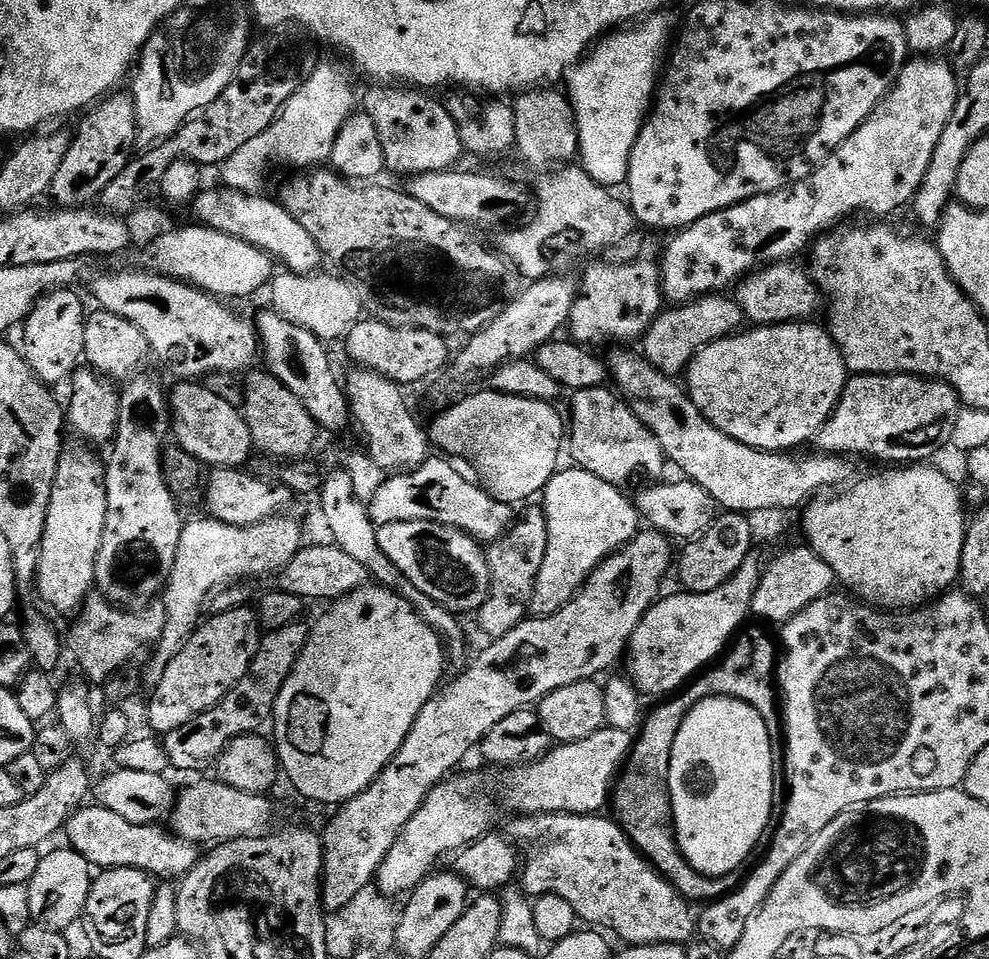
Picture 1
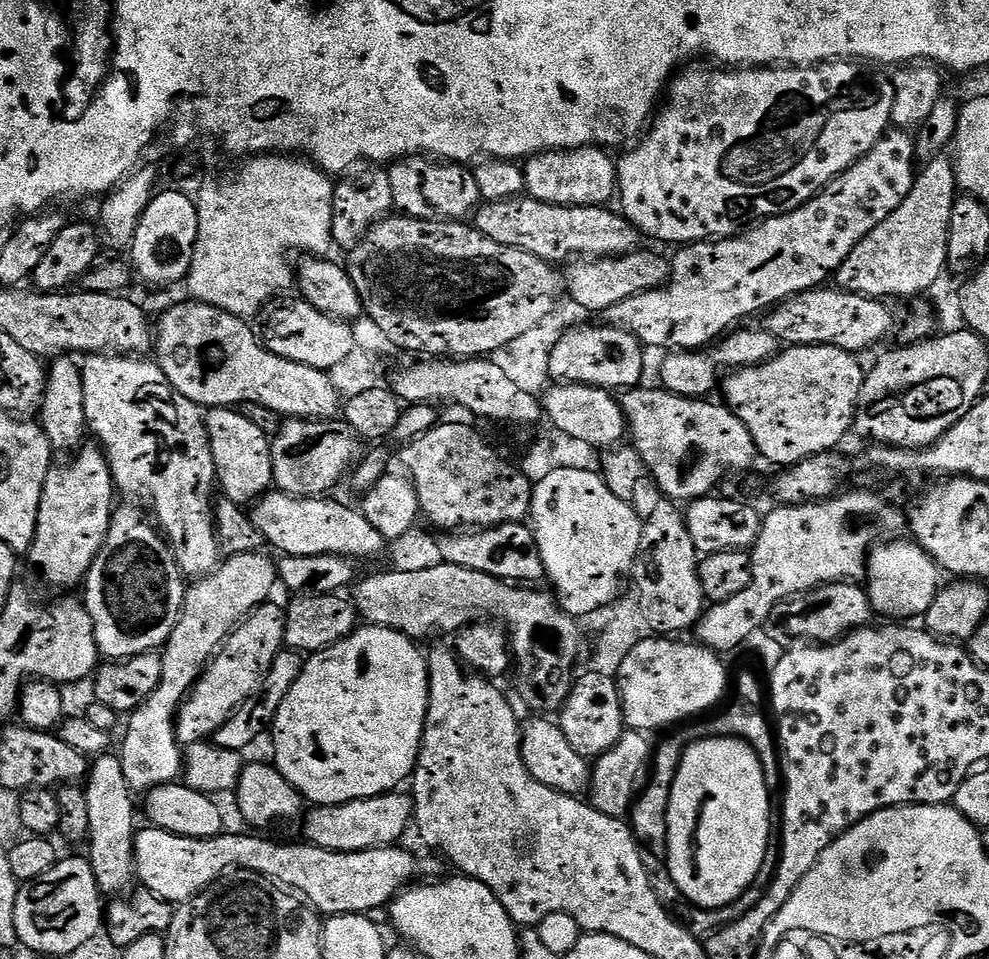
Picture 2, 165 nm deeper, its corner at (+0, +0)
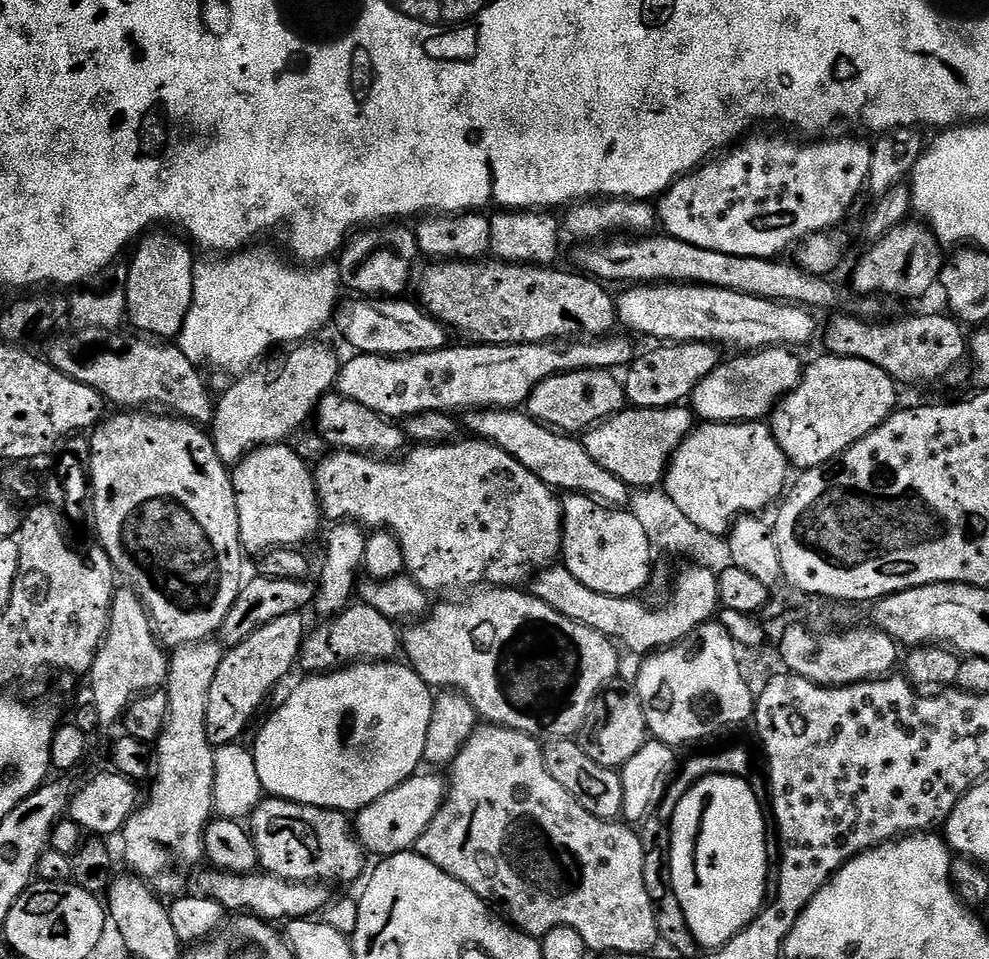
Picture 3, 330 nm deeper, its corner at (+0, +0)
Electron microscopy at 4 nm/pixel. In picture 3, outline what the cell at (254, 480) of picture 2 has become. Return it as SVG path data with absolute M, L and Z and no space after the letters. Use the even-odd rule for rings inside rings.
M287 443L263 444L231 469L236 491L240 546L245 553L265 554L276 548L304 546L322 525L313 469Z

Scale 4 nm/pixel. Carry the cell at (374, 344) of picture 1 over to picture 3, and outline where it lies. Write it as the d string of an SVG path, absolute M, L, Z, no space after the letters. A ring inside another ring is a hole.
M511 408L472 410L463 417L462 424L467 431L468 428L472 431L469 433L473 437L487 440L489 444L496 444L506 450L506 454L522 462L526 470L542 478L542 482L553 490L564 494L590 496L593 500L599 500L601 504L607 504L617 510L629 507L634 492L626 482L622 482L622 478L614 478L610 470L602 470L602 466L598 466L598 462L590 458L579 439L561 434L549 428L547 424L539 424L527 411Z

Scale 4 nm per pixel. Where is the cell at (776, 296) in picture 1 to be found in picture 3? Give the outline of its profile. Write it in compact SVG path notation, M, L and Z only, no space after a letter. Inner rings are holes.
M836 314L828 324L828 329L823 329L822 340L829 353L833 356L858 358L878 366L878 370L886 370L893 380L904 384L936 384L943 376L948 376L960 363L965 363L969 355L968 340L963 327L951 315L944 316L908 316L897 319L895 322L869 322L859 320L851 314Z

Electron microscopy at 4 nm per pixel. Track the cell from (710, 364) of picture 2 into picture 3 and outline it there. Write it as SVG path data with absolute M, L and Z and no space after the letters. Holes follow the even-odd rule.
M788 346L782 348L762 348L759 352L733 355L733 360L725 359L714 371L706 374L706 378L702 378L702 382L698 382L698 386L692 391L690 407L693 413L701 421L710 424L751 424L771 417L773 408L785 396L789 396L800 385L800 380L804 377L805 361L800 361L792 352L795 351Z

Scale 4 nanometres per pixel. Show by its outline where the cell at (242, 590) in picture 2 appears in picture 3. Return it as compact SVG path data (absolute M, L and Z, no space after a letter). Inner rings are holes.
M216 642L185 644L173 651L168 665L168 683L166 691L170 710L168 724L160 739L155 741L156 757L158 758L158 774L151 781L152 797L141 803L127 820L122 829L124 836L124 860L131 871L139 876L157 896L175 898L189 891L188 879L192 871L205 859L204 832L208 829L214 816L214 746L208 741L206 734L206 706L210 685L214 682L214 674L218 674L218 666L222 662L225 649Z

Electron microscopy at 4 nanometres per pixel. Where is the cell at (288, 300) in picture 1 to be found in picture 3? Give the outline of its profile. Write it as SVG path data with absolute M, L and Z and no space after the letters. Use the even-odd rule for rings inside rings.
M316 342L293 347L288 361L280 372L273 374L269 384L264 380L254 381L252 396L240 396L238 389L228 388L224 397L215 401L210 435L224 464L235 466L254 448L287 441L287 436L294 435L307 420L309 423L313 419L320 399L335 389L341 357L336 357L324 344L312 343Z

